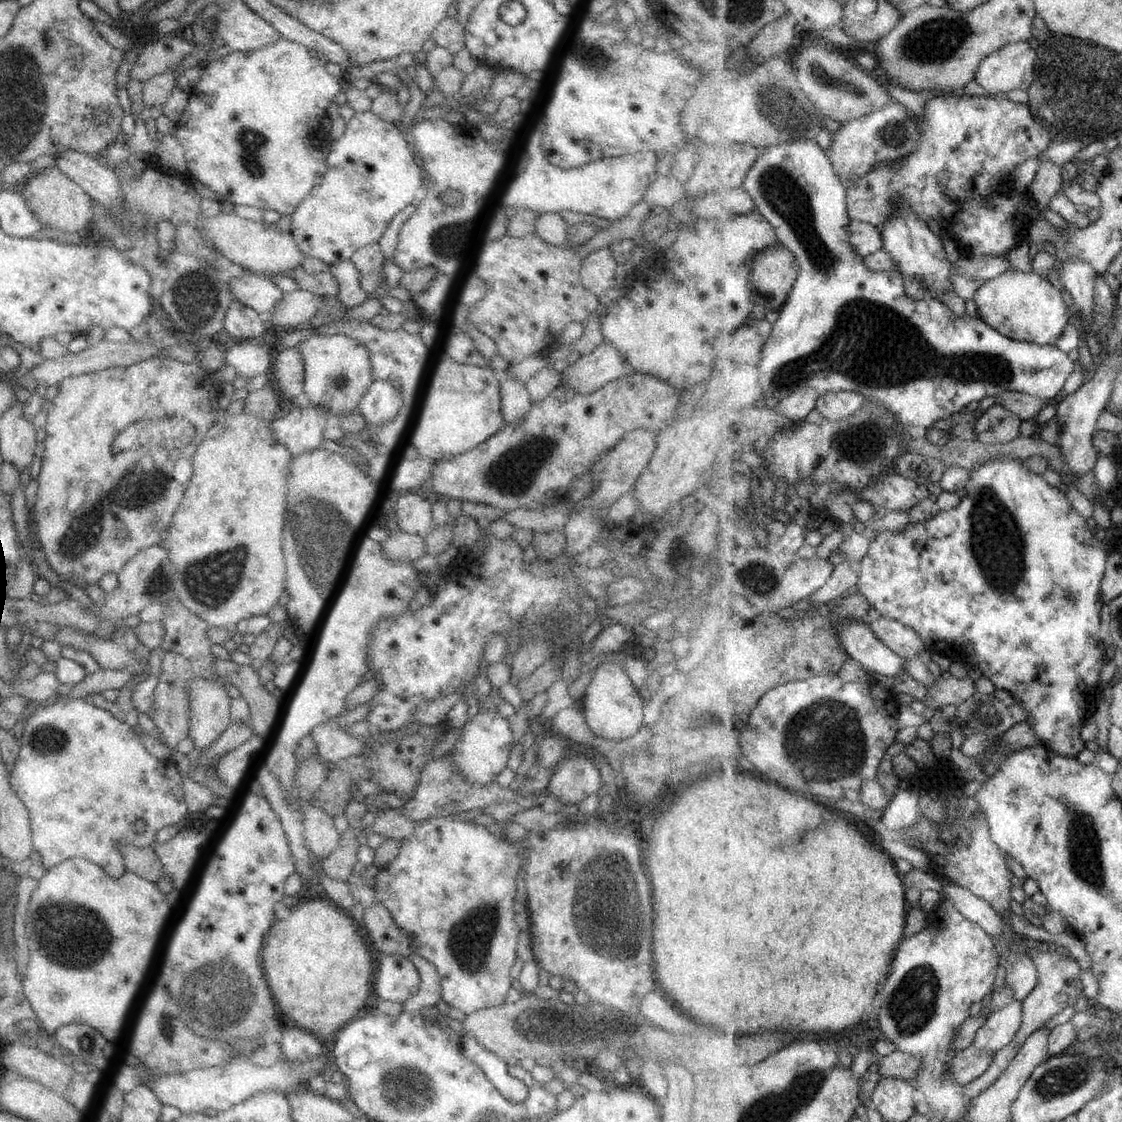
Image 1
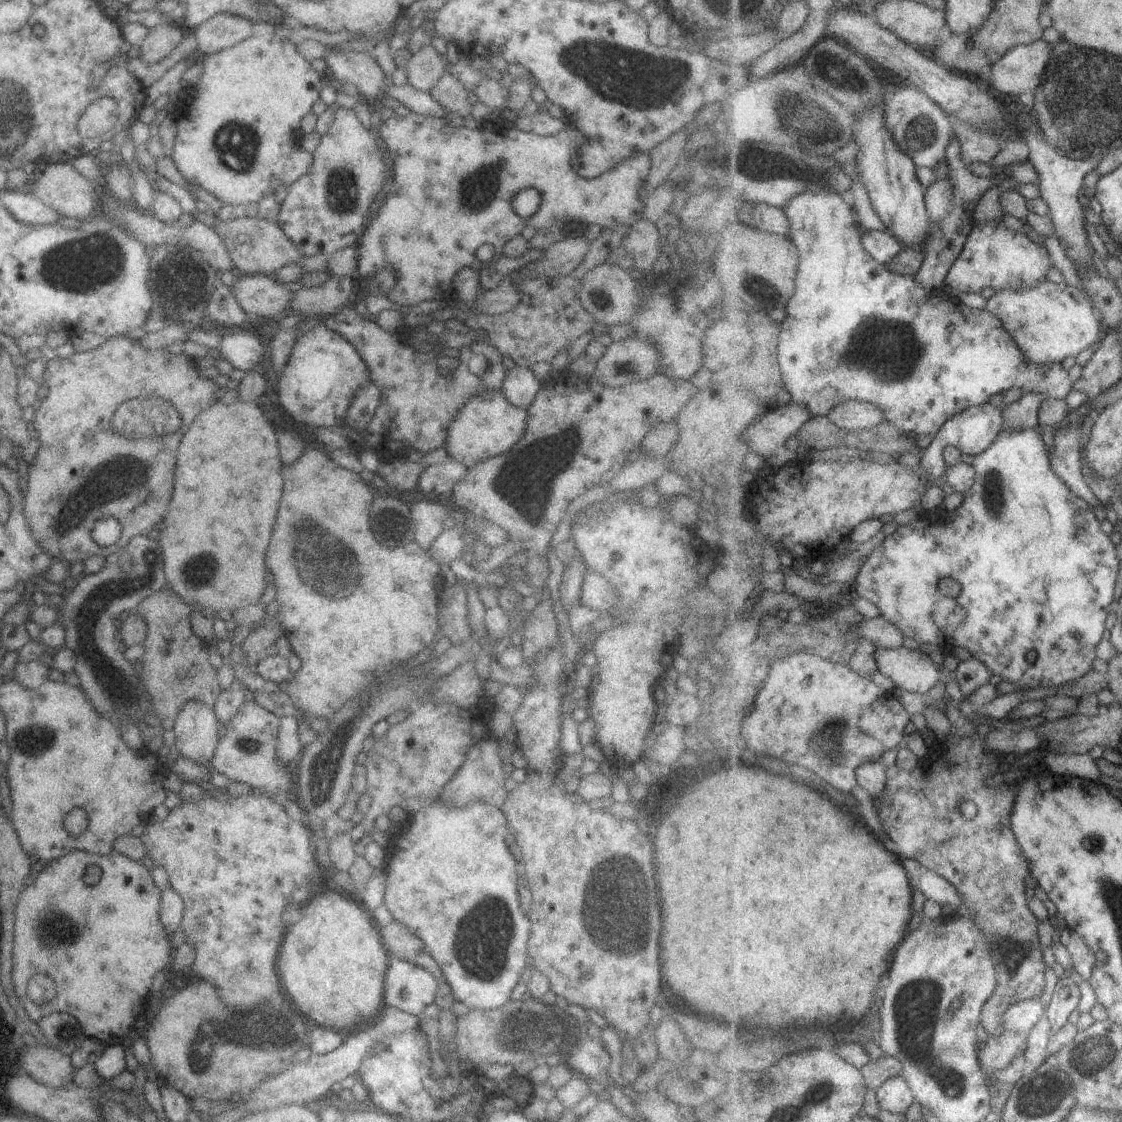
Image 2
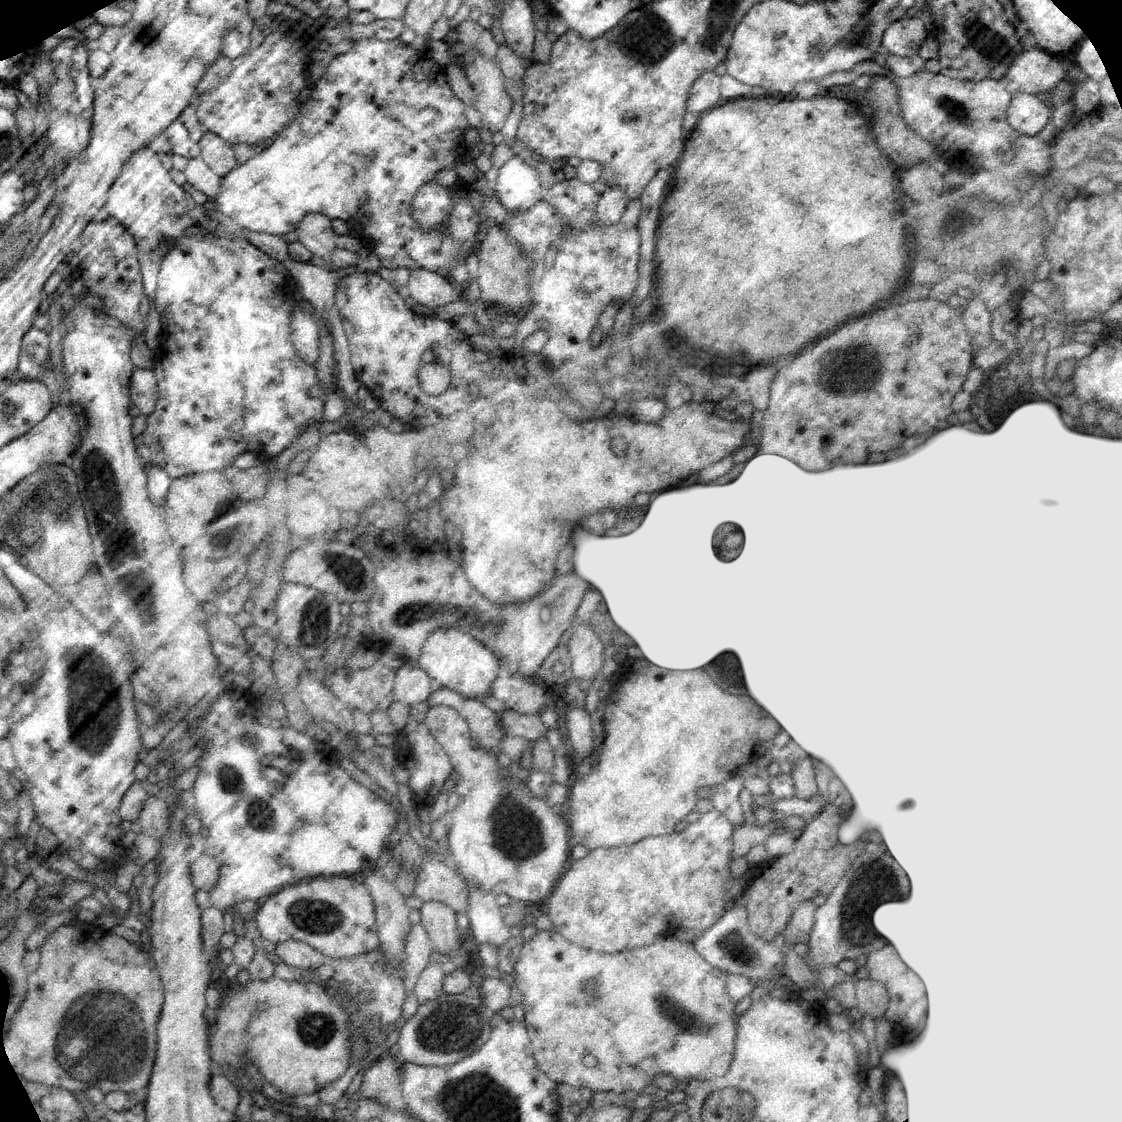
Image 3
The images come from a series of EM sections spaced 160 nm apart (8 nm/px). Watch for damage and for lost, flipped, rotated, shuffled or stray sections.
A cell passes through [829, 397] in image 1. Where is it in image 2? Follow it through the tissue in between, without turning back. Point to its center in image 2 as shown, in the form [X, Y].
[858, 415]

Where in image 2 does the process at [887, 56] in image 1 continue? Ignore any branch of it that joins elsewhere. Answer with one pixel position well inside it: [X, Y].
[1016, 21]

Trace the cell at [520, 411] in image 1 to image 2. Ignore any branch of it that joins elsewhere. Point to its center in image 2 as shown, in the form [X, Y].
[519, 386]

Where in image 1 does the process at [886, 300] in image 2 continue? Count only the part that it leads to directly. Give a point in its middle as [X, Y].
[845, 329]

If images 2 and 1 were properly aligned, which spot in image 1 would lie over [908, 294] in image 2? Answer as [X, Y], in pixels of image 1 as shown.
[901, 291]

